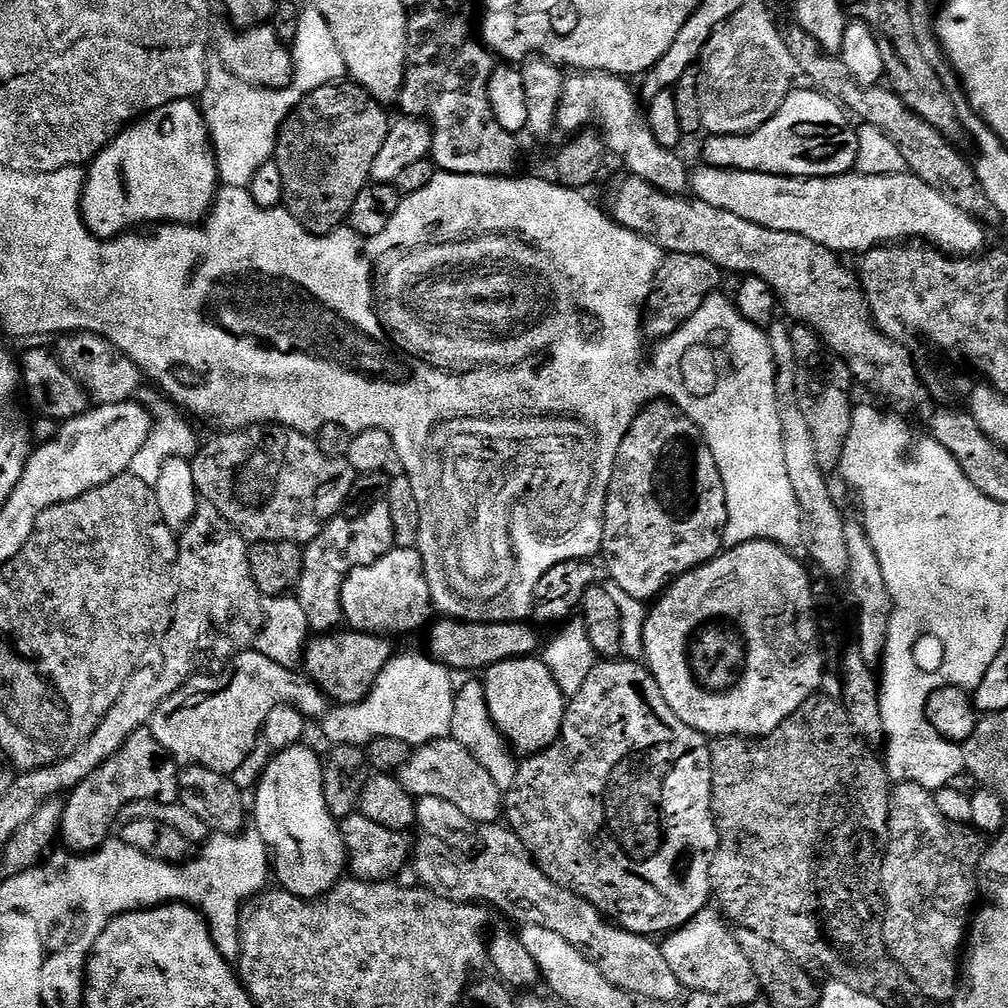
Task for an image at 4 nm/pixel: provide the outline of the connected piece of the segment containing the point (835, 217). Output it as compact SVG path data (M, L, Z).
M700 166L690 176L690 192L693 197L718 210L730 210L746 222L766 226L770 230L782 230L802 234L810 242L818 242L832 252L856 252L863 254L872 248L887 246L897 242L927 242L931 247L953 256L975 256L985 251L984 228L979 219L964 210L958 210L954 202L946 202L934 186L926 186L922 178L911 174L896 176L868 177L859 174L847 176L771 176L765 172L735 172L729 168Z

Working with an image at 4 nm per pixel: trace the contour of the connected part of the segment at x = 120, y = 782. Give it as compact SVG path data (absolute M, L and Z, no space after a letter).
M151 727L139 728L134 730L134 734L130 734L130 738L126 738L126 742L122 746L122 750L118 750L118 754L114 754L106 762L102 762L102 766L98 766L98 770L94 770L94 774L90 774L90 778L83 780L80 785L72 789L67 795L64 805L64 813L60 819L59 835L64 836L64 840L69 849L76 854L87 854L94 852L103 844L109 843L108 836L117 827L120 820L120 812L128 804L133 804L139 800L157 800L159 804L175 804L180 799L180 774L181 769L178 767L177 761L166 749L158 743L154 738Z

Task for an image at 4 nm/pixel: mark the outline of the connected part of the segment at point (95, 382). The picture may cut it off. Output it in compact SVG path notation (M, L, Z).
M78 332L61 335L56 342L55 351L64 361L65 368L73 376L82 379L93 405L127 404L145 383L146 377L138 365L126 354L122 354L118 346L109 344L103 336L95 336L92 332Z

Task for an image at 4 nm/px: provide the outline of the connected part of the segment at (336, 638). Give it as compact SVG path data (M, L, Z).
M337 630L309 639L302 664L307 675L328 695L329 701L340 706L360 704L370 694L378 674L382 674L384 667L391 662L394 655L392 644L389 637L374 632Z

